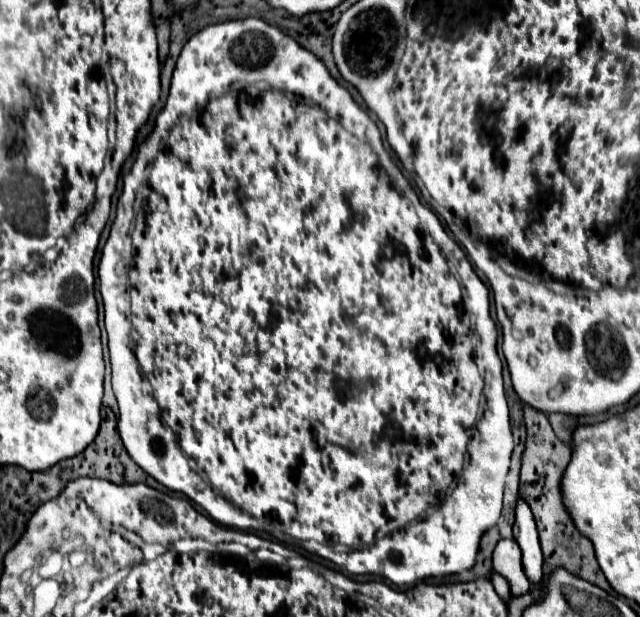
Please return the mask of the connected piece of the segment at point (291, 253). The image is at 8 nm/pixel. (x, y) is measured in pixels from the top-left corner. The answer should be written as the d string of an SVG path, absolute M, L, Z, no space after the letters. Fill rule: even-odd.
M240 19L240 21L228 21L228 23L208 25L208 27L204 27L202 31L198 31L194 37L188 39L188 43L184 45L184 49L182 49L182 53L180 53L180 57L178 57L176 62L176 69L174 69L174 75L172 75L172 85L170 85L170 95L168 95L166 107L164 107L164 111L156 117L156 127L154 127L152 135L144 141L144 145L140 145L138 159L136 159L134 167L123 175L123 191L120 199L118 199L118 213L116 213L116 219L114 219L114 223L112 223L110 237L108 237L108 241L106 241L104 249L102 249L102 259L100 259L100 265L98 265L98 277L100 277L100 293L102 293L102 301L104 301L104 325L106 325L106 333L108 335L110 363L112 363L112 387L114 387L114 395L116 399L118 399L118 407L120 407L120 419L118 419L120 437L122 437L122 441L124 441L126 451L128 451L130 457L134 459L134 463L140 465L140 467L142 467L148 475L152 475L158 483L162 483L164 487L168 487L168 489L172 489L172 491L184 493L188 499L192 499L192 501L198 503L202 509L206 509L208 515L221 525L238 527L238 529L266 531L266 533L274 535L278 541L286 541L286 543L288 543L288 541L296 541L296 543L298 543L300 547L304 547L306 551L312 551L312 553L316 553L316 555L332 561L334 565L346 569L346 571L352 573L352 575L372 573L372 575L386 577L386 579L392 581L394 585L402 587L402 585L414 585L414 583L418 583L418 581L422 581L422 579L428 579L428 577L452 575L452 573L460 573L460 571L464 571L464 569L472 569L472 567L474 567L476 555L478 555L478 549L480 549L480 539L482 539L482 535L484 535L490 527L494 527L496 521L498 521L498 517L500 517L504 477L506 477L506 473L508 473L510 453L512 453L512 449L514 449L512 429L510 429L510 417L508 417L508 403L506 403L504 385L502 385L502 361L500 361L498 349L496 349L498 331L496 331L496 325L494 325L494 321L492 321L492 317L490 317L490 297L488 297L488 289L484 287L484 283L482 283L482 281L478 279L478 275L474 273L474 269L472 269L472 265L468 263L468 259L466 259L464 251L460 249L460 245L444 231L444 227L442 227L442 223L438 221L438 217L436 217L428 207L424 207L424 205L418 201L418 195L414 193L412 185L406 181L402 171L400 171L388 150L384 147L376 123L368 117L366 111L362 111L362 109L358 107L358 103L352 99L352 95L328 73L328 69L324 67L324 63L322 63L316 55L312 55L312 53L306 51L302 45L298 45L292 37L288 37L288 35L282 33L278 27L272 27L272 25L268 25L266 21L262 21L262 19ZM258 81L266 81L264 87L270 85L270 87L268 87L268 91L272 93L272 99L270 99L270 101L264 101L264 99L260 97L260 95L264 95L264 91L256 91L256 95L248 95L248 91L252 91L252 87L256 87ZM194 111L196 111L196 115L188 115L188 119L180 119L184 113L194 113ZM142 191L144 191L144 193L142 193L142 199L144 199L144 201L142 201L142 207L140 207L138 217L136 217L136 227L134 227L134 231L132 231L131 241L130 223L132 223L132 215L135 214L136 198ZM174 193L178 193L178 201L170 201L170 197L172 197ZM172 203L178 205L178 209L168 209L168 205L172 205ZM180 445L182 445L182 449L184 449L190 457L194 457L194 459L200 457L200 459L196 459L196 465L208 475L208 483L190 467L190 461L194 461L194 459L188 459L188 455L184 455L184 451L180 451Z

